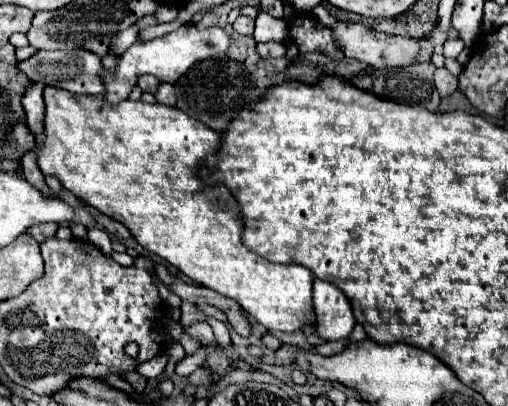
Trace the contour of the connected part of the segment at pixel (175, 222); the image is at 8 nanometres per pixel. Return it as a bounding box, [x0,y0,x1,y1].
[37,87,313,331]

